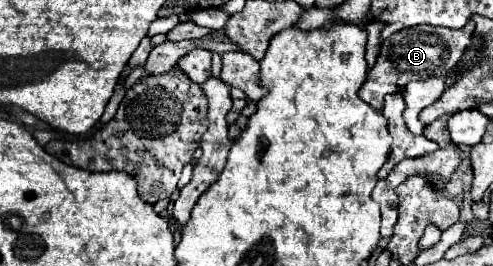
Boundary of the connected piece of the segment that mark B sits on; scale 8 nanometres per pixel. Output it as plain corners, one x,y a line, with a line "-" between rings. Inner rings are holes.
469,21
463,29
419,25
419,27
393,33
389,39
383,41
377,63
369,71
363,87
359,89
359,97
371,107
381,111
385,95
401,93
409,81
419,81
419,79
429,79
429,77
447,77
449,69
457,65
465,49
471,45
473,31
475,31
475,23

